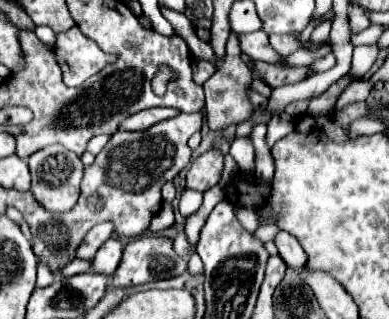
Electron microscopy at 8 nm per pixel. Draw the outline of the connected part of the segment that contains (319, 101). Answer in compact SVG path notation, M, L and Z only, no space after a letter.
M343 76L341 80L337 80L327 92L323 92L321 96L313 98L311 104L309 104L309 114L321 114L321 112L327 112L329 108L333 108L335 100L339 98L339 94L343 92L343 88L349 84L351 80L347 76Z

